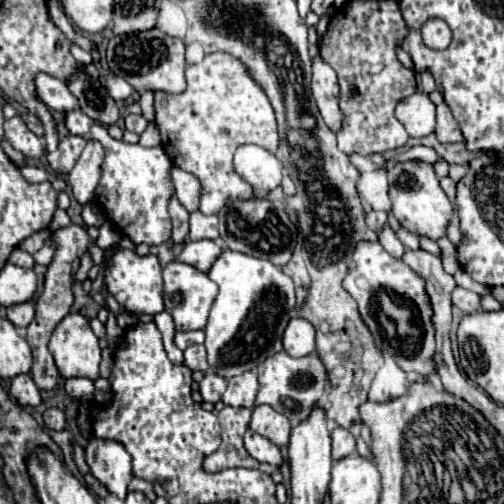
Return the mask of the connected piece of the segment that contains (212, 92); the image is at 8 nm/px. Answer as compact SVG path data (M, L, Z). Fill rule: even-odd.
M211 53L205 55L199 65L189 65L187 89L181 95L155 91L155 111L155 123L173 165L193 173L201 181L201 213L219 213L231 199L253 197L251 185L235 173L235 149L245 143L255 143L275 153L279 147L279 133L267 93L263 93L263 87L237 57L231 57L231 53Z

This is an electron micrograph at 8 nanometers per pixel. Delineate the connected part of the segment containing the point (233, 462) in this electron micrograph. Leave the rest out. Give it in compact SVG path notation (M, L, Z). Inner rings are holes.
M223 407L217 417L221 423L223 443L213 455L205 459L203 467L213 473L229 467L259 469L259 461L255 461L243 447L243 433L251 421L251 409Z

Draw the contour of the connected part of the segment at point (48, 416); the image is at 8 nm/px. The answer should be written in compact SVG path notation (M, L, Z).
M47 409L45 413L43 413L43 421L45 421L45 425L49 427L49 429L53 429L53 431L63 431L63 429L67 429L67 417L65 417L65 413L61 411L61 409Z

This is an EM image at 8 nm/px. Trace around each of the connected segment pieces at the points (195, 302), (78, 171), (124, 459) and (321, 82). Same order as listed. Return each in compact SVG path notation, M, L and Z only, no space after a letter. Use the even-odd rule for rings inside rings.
M171 261L163 267L163 301L165 301L165 311L171 313L177 331L195 331L195 329L205 329L209 309L217 297L217 285L209 279L207 273L195 269L193 265L181 263L181 261Z
M89 140L87 147L81 153L81 161L69 173L69 185L73 189L76 201L84 205L94 199L95 187L101 177L101 163L103 163L105 150L99 141Z
M91 433L85 447L85 461L91 473L109 489L109 493L125 499L131 481L131 455L119 441L99 439Z
M321 57L313 61L313 81L311 81L315 103L321 111L323 121L329 125L331 131L339 133L343 125L343 111L339 109L339 83L337 73L323 63Z

